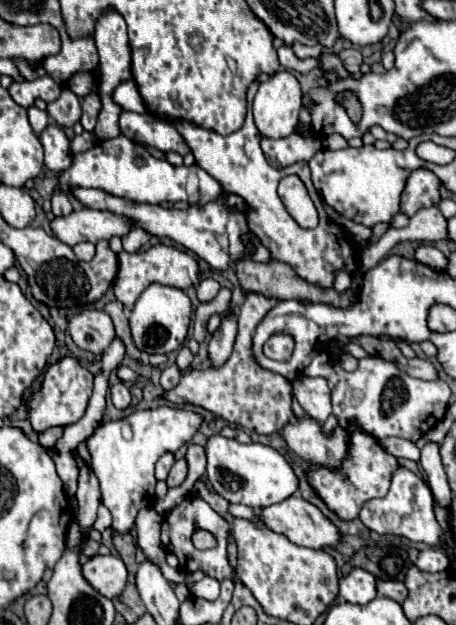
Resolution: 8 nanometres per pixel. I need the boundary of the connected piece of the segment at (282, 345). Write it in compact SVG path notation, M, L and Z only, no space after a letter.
M274 333L274 337L264 345L264 353L270 359L287 361L293 353L295 343L290 335Z

